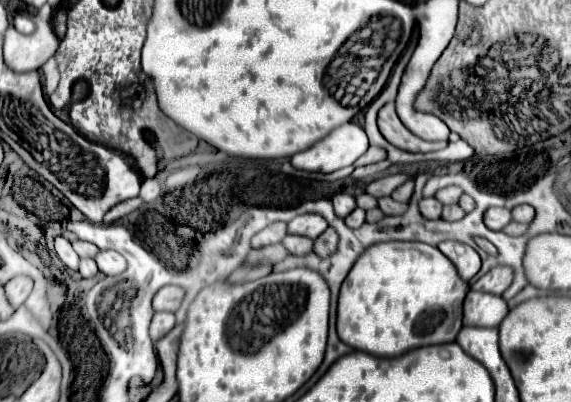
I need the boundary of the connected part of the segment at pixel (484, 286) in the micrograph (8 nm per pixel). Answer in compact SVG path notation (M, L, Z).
M495 267L489 273L485 273L481 279L477 279L471 285L471 289L501 295L509 285L511 285L511 269L509 267Z

